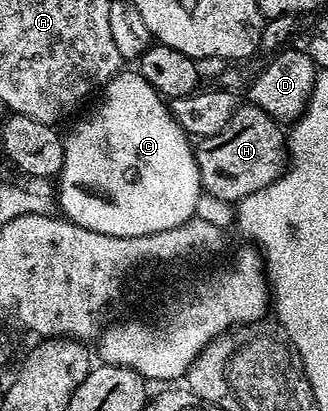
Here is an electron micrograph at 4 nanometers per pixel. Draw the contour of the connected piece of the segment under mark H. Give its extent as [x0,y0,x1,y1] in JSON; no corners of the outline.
[195,105,289,205]

